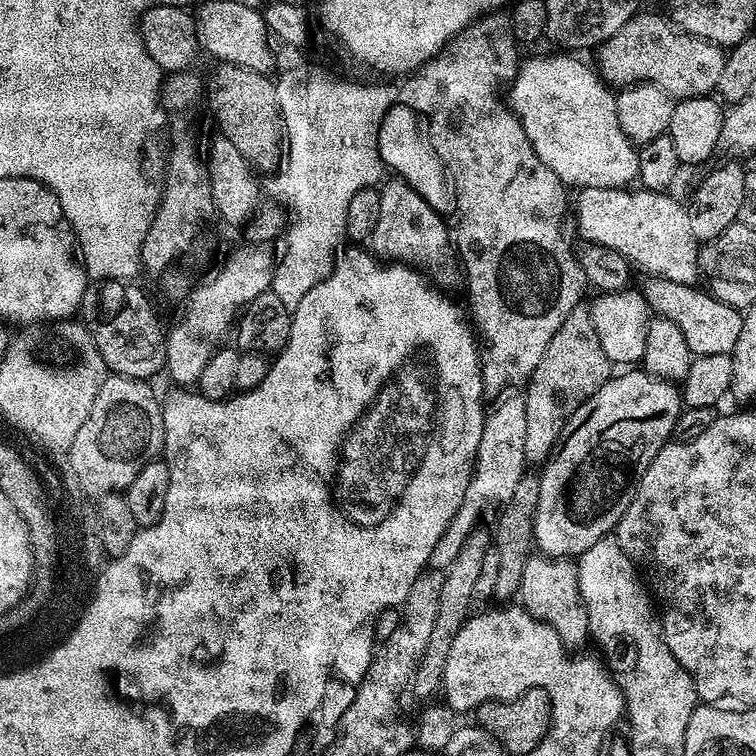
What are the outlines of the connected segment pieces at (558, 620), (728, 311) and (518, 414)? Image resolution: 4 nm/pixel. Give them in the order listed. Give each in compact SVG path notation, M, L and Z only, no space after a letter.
M545 554L529 556L522 569L518 600L530 615L551 626L564 645L573 646L589 639L588 611L578 586L578 570L571 559Z
M649 279L648 285L642 288L644 298L648 302L649 309L657 316L670 318L678 330L682 330L686 338L686 346L690 346L693 357L706 356L708 354L731 354L734 344L738 342L738 334L742 334L742 322L744 313L739 308L717 300L711 292L699 290L691 284L679 284L678 282Z
M508 394L496 409L489 411L484 417L482 442L478 442L476 467L472 470L472 481L466 486L466 498L462 498L462 506L452 519L448 532L442 536L430 561L436 570L446 570L458 558L458 554L469 543L470 537L477 531L476 523L483 512L499 509L514 494L518 482L524 477L528 459L526 458L526 406L523 395Z

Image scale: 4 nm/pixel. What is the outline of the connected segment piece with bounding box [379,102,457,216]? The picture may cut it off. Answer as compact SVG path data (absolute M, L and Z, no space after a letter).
M396 103L387 111L379 127L379 156L385 167L392 169L405 183L422 194L423 200L443 216L455 213L457 204L457 184L450 170L438 157L430 142L429 134L421 117L404 104Z

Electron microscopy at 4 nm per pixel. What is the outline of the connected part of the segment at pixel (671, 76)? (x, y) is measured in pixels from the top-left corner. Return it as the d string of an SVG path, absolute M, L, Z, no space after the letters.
M637 11L636 15L630 18L630 22L626 22L626 26L618 30L618 34L614 34L605 44L599 45L599 75L612 86L627 86L637 82L657 84L676 100L689 100L695 96L715 93L719 79L723 76L725 49L711 39L687 32L675 19L667 16L667 20L664 16L655 16L652 12L644 11Z

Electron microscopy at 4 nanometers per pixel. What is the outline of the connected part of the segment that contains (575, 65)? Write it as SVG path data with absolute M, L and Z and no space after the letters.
M560 54L564 56L548 56L540 58L532 63L529 68L524 67L517 71L515 80L511 81L510 92L512 88L512 100L510 96L510 107L513 112L519 116L522 126L526 130L526 138L530 138L530 142L534 146L534 150L538 154L538 158L542 158L542 162L546 162L546 166L550 166L550 170L554 170L554 174L558 174L558 178L566 186L573 184L573 189L582 188L622 188L631 185L638 177L638 158L636 157L638 148L633 144L628 136L622 130L622 126L618 124L618 110L616 109L616 97L613 89L595 71L592 72L580 60L575 60L575 55Z

